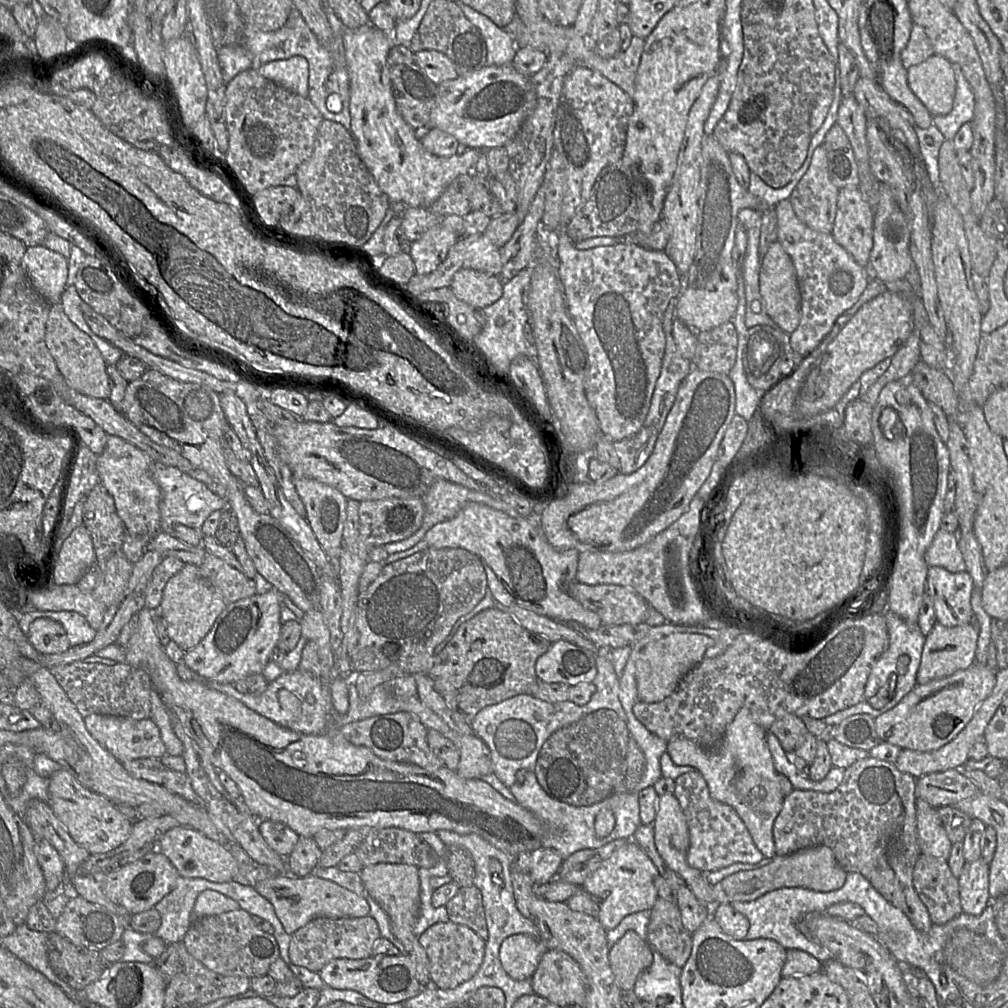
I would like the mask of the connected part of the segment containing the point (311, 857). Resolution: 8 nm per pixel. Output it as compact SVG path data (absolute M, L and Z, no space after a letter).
M299 837L292 852L286 857L287 873L305 877L318 866L322 850L313 837Z

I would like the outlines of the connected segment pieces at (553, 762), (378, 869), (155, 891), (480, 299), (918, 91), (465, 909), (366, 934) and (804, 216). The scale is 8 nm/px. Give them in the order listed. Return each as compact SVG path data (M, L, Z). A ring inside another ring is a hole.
M601 708L589 714L586 714L578 721L572 724L569 724L563 728L558 729L553 734L551 734L550 737L544 742L544 744L542 745L539 751L536 765L533 770L536 775L537 781L540 784L540 786L543 788L543 790L549 796L557 800L560 800L562 802L565 802L567 804L570 804L570 805L590 806L598 802L601 802L607 797L609 797L611 794L613 794L615 792L615 787L623 780L624 762L625 762L627 744L628 744L629 738L630 738L630 732L627 728L626 721L622 720L615 711L610 710L610 709Z
M381 862L363 866L359 871L366 893L371 895L387 914L393 934L399 939L403 953L415 964L416 978L422 987L430 983L429 961L413 928L420 911L419 867L405 863Z
M151 851L140 859L109 872L104 880L104 893L113 903L123 906L131 915L154 906L176 885L179 874L170 860L159 851Z
M474 269L457 271L450 285L455 296L475 309L483 309L503 294L503 284L498 276Z
M940 55L908 69L908 85L934 117L947 114L952 107L956 91L952 64Z
M474 885L461 886L445 904L449 921L472 929L485 941L488 936L481 891Z
M370 915L363 917L316 917L291 934L289 959L292 964L319 972L336 958L366 958L372 955L374 942L380 937L378 924Z
M823 143L814 150L810 166L794 188L789 201L803 224L815 231L831 234L837 212L838 194L839 188L829 178L827 155Z

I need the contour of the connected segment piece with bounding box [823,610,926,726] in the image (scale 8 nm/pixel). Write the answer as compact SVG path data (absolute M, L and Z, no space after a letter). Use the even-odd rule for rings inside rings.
M890 610L885 611L884 617L889 636L889 647L877 659L868 676L863 700L852 707L825 717L823 721L827 725L837 725L844 719L858 714L867 714L876 718L893 709L917 685L916 676L926 636L920 632L917 623L909 623ZM883 691L888 691L889 694L893 694L893 697L883 708L876 709L871 705L871 699Z

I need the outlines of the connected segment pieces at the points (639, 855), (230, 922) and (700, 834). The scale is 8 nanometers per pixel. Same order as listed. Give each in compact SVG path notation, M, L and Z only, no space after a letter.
M634 839L629 840L599 867L586 877L581 887L595 898L598 907L597 920L605 931L618 926L629 914L652 909L658 899L655 880L659 876L652 860L638 846Z
M242 909L201 918L193 917L182 943L196 960L223 976L264 976L270 965L280 958L273 934L260 930L253 922L252 915Z
M688 771L678 776L673 795L687 820L689 847L686 857L691 867L712 872L734 863L751 864L764 858L734 808L711 797L707 782L698 771Z

